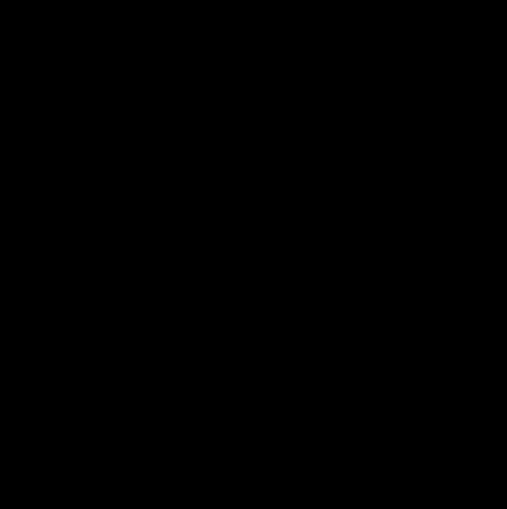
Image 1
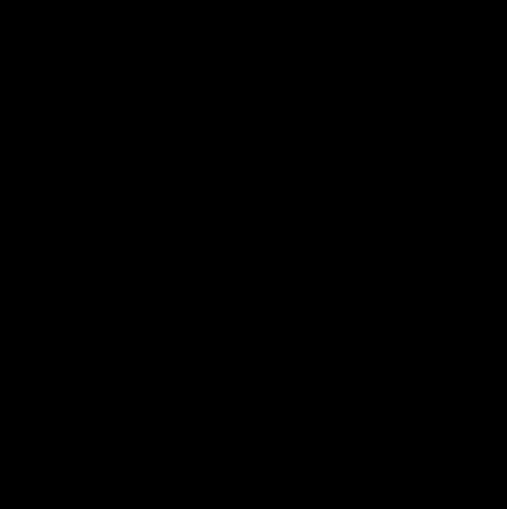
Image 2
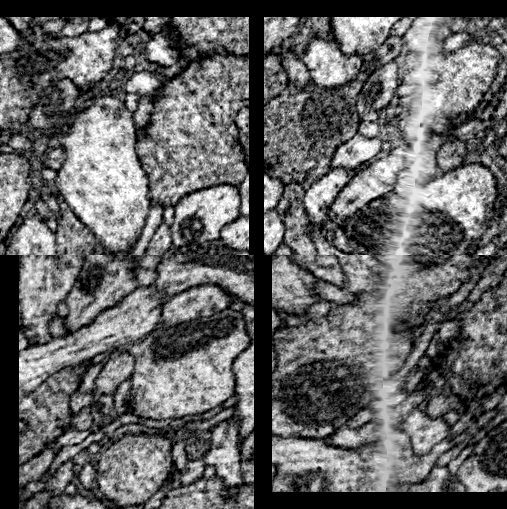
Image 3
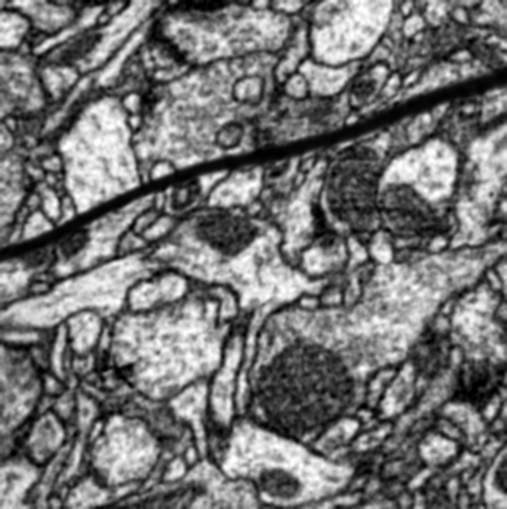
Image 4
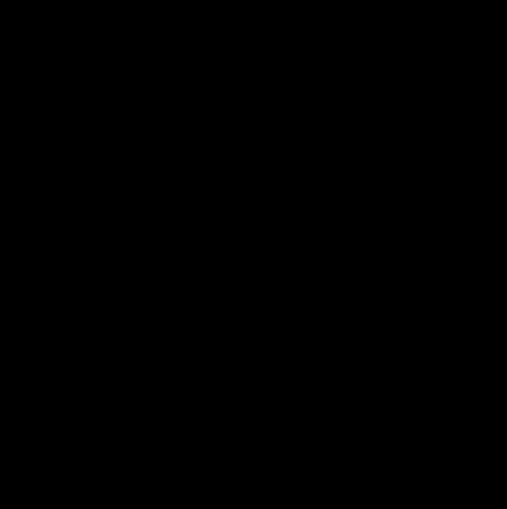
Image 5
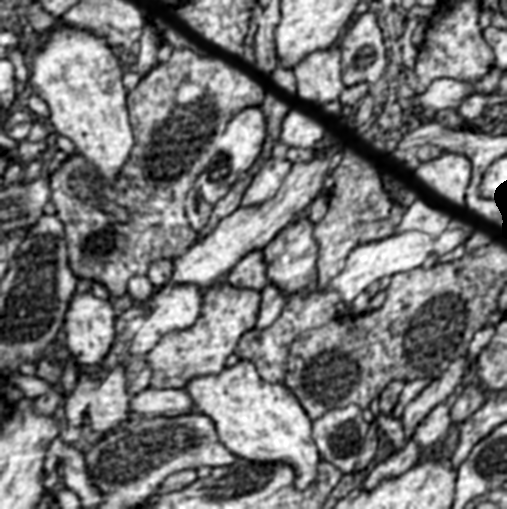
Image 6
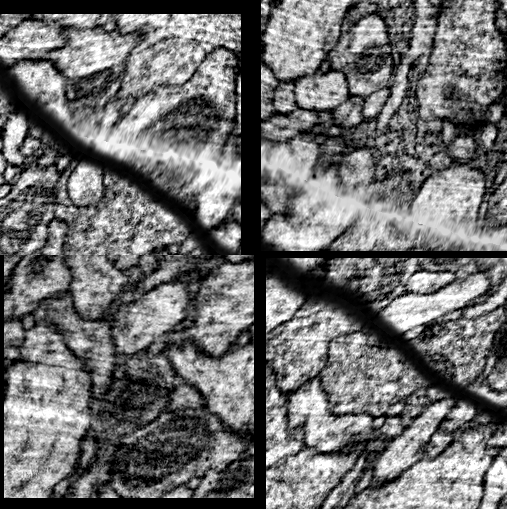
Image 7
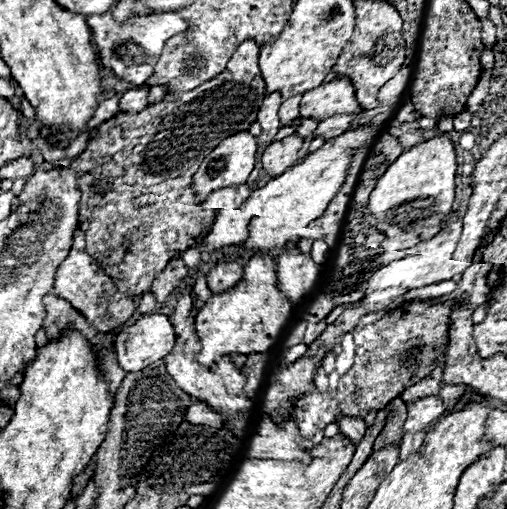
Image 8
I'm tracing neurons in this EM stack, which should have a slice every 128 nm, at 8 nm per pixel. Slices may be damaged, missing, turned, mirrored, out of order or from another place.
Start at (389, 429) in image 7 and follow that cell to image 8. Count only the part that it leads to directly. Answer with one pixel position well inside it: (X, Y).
(355, 430)

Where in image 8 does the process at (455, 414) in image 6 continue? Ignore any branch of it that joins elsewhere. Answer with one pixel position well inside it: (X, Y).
(451, 393)

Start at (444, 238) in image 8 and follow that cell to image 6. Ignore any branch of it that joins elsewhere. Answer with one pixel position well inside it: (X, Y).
(363, 266)

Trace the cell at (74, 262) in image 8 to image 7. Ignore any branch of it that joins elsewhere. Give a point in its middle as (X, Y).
(97, 284)

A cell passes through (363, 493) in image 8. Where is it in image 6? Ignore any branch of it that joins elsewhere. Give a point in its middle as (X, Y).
(437, 392)

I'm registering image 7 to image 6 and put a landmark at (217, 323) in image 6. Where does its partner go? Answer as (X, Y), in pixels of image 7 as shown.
(230, 309)

